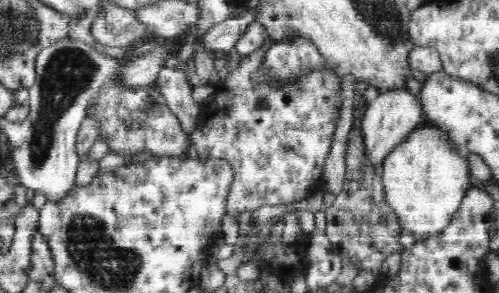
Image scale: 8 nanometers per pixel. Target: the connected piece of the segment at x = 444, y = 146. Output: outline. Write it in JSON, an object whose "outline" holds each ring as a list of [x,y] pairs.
{"outline":[[[418,126],[400,145],[387,155],[380,165],[381,180],[385,189],[385,200],[397,215],[405,232],[415,235],[417,241],[442,231],[458,211],[463,195],[473,184],[470,182],[470,168],[465,152],[460,150],[449,136],[436,126]]]}

